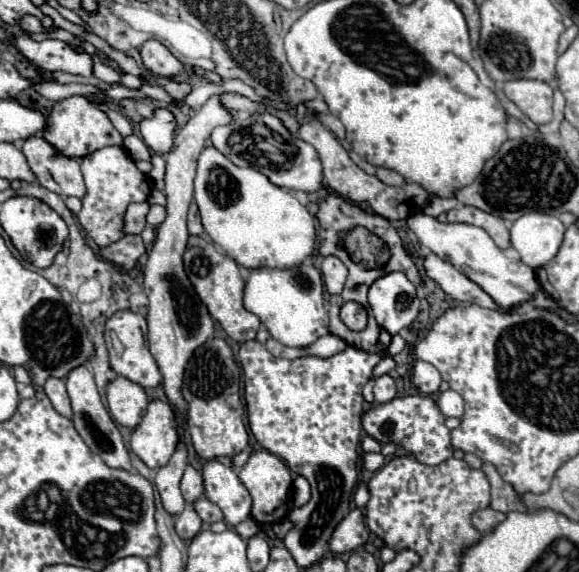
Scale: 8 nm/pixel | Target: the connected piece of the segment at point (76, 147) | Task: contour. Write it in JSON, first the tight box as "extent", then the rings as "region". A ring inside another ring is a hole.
{"extent":[43,95,123,157],"region":[[[73,95],[73,97],[67,97],[67,99],[55,103],[43,137],[53,147],[57,147],[63,155],[69,155],[69,157],[83,157],[87,153],[93,153],[93,151],[109,147],[109,145],[123,145],[123,137],[113,127],[109,117],[93,101],[89,101],[83,95]]]}

